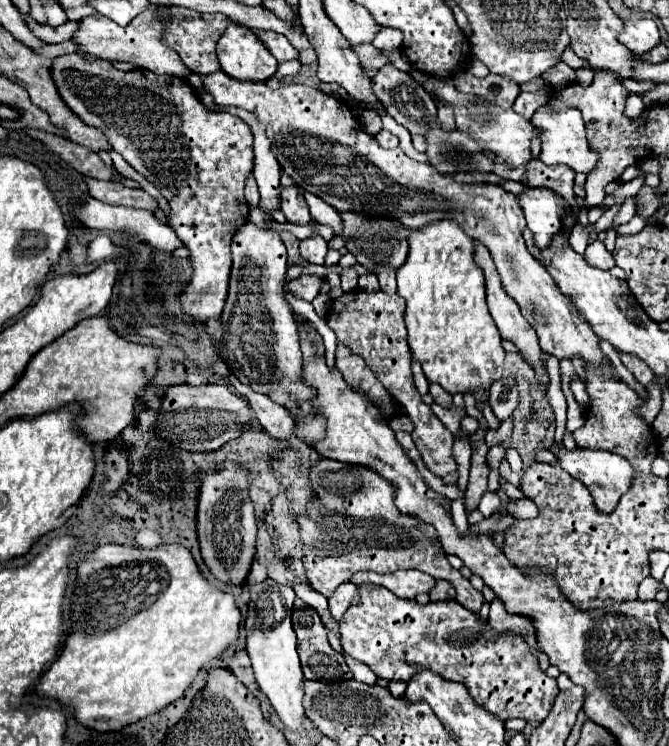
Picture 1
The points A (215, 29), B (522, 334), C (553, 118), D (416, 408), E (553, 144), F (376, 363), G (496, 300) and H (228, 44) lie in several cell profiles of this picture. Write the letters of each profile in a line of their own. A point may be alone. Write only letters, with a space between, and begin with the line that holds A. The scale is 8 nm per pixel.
A
B G
C E
D F
H

